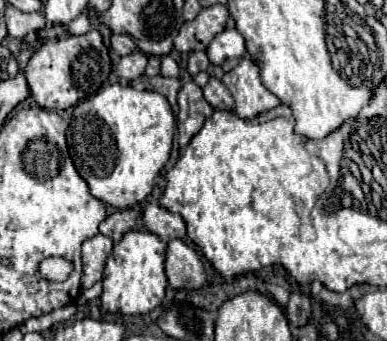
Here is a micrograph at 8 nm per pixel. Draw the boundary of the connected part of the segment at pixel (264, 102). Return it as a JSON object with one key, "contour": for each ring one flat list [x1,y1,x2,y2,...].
{"contour":[[245,55,233,71,223,75,223,83,231,91,235,113,241,119,253,119,259,113,281,105,281,101,261,83,259,67,249,59,249,55]]}

